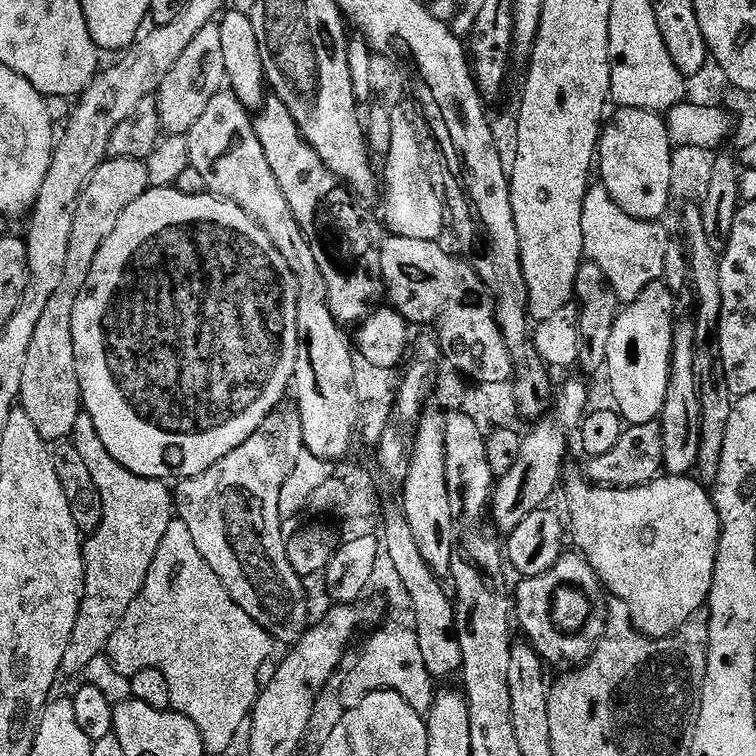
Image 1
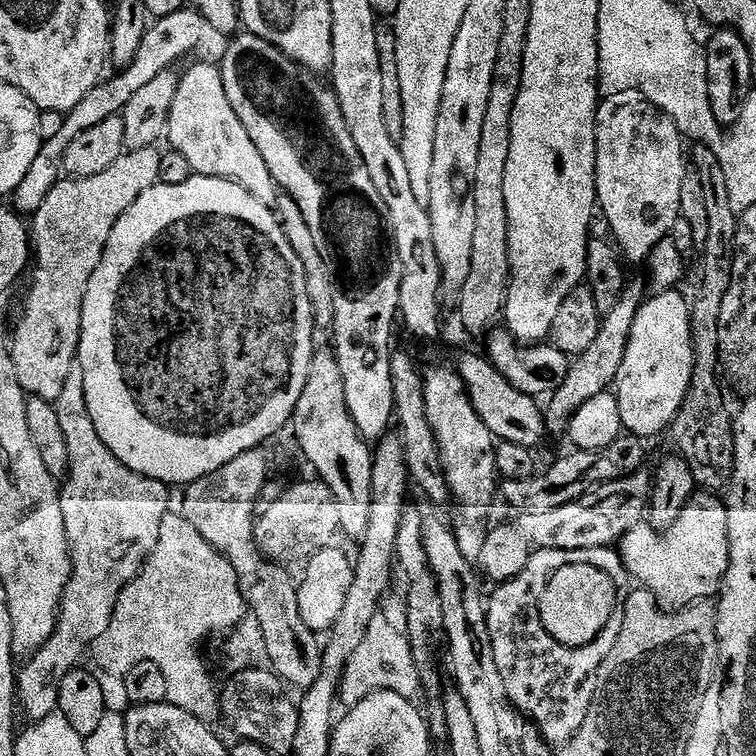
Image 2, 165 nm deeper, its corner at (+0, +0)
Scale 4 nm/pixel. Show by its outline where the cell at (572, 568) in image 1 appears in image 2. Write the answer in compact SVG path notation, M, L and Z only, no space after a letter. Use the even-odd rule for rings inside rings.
M615 547L570 551L541 548L533 551L531 558L528 559L528 570L508 583L499 585L495 589L497 592L490 596L486 604L488 633L494 650L494 662L498 662L498 674L502 674L506 694L510 694L510 702L521 717L531 721L534 727L540 731L545 742L553 746L563 746L570 743L582 729L582 722L586 722L587 711L590 710L592 699L595 698L597 672L603 664L604 651L612 652L621 630L620 622L613 620L606 625L604 631L597 636L592 644L588 644L584 648L565 648L544 629L539 612L540 603L536 601L536 596L542 598L540 584L548 584L552 575L558 569L566 566L593 566L609 576L616 584L617 589L620 590L627 589L630 584L626 566Z

